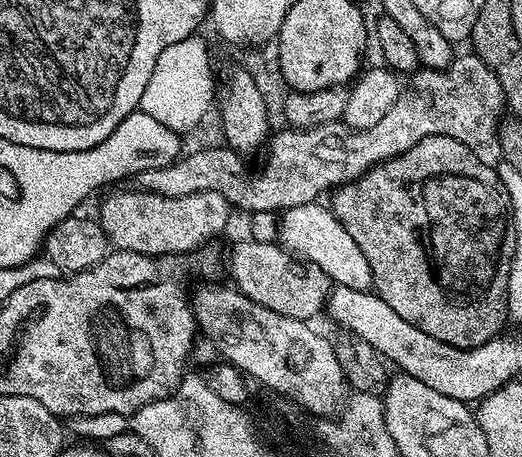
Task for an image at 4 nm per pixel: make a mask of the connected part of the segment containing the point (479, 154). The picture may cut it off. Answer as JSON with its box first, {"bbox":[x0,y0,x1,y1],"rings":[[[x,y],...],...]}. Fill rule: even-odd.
{"bbox":[138,51,506,213],"rings":[[[467,51],[461,55],[453,56],[452,63],[447,65],[445,69],[426,69],[423,67],[417,68],[415,72],[407,78],[406,88],[401,92],[400,97],[394,103],[394,107],[390,107],[390,111],[386,111],[386,115],[382,115],[381,121],[374,123],[374,127],[369,129],[359,130],[355,134],[356,145],[351,145],[348,141],[343,141],[338,134],[335,133],[335,128],[325,127],[322,129],[294,129],[291,127],[284,127],[281,133],[273,132],[271,134],[270,140],[266,145],[266,152],[263,154],[264,166],[261,167],[260,173],[251,173],[248,170],[248,165],[243,156],[237,153],[235,149],[230,149],[227,147],[221,147],[221,149],[200,149],[197,153],[192,153],[187,157],[187,155],[181,156],[174,163],[170,163],[166,167],[161,169],[145,169],[139,174],[140,182],[138,182],[139,188],[141,190],[147,191],[149,193],[157,193],[163,197],[185,197],[186,195],[192,195],[194,193],[201,193],[202,191],[214,191],[218,195],[222,195],[228,200],[229,206],[235,207],[236,205],[240,209],[245,209],[248,213],[272,213],[277,209],[277,211],[283,211],[286,209],[293,209],[299,205],[310,205],[321,200],[320,197],[324,192],[327,194],[329,191],[335,191],[340,188],[340,186],[350,183],[354,179],[358,179],[366,171],[370,171],[376,165],[381,165],[384,161],[389,161],[392,157],[397,157],[398,155],[410,151],[410,147],[414,147],[414,143],[418,143],[422,139],[427,137],[433,137],[434,135],[442,135],[443,137],[449,137],[450,139],[458,139],[458,143],[462,143],[462,147],[470,147],[470,151],[478,159],[482,159],[482,163],[491,165],[493,167],[501,164],[502,158],[500,156],[500,129],[499,123],[501,119],[505,116],[506,106],[504,104],[504,96],[502,95],[502,85],[498,83],[498,77],[494,75],[494,71],[490,71],[490,67],[486,67],[486,63],[482,63],[482,59],[474,51]]]}

